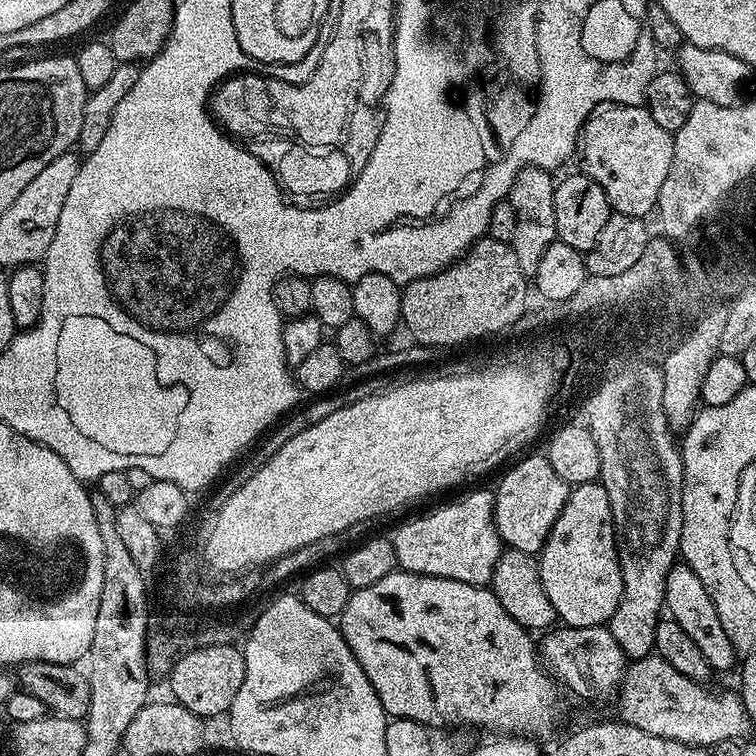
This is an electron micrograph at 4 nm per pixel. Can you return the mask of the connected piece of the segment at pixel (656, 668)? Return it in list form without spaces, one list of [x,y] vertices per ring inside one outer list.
[[[655,654],[644,656],[640,660],[631,661],[624,669],[624,679],[618,689],[618,701],[620,700],[619,719],[626,724],[633,724],[638,730],[642,730],[647,736],[666,738],[683,744],[695,744],[697,746],[711,746],[721,744],[727,740],[739,741],[740,735],[750,727],[748,714],[739,695],[732,692],[711,692],[704,688],[701,681],[686,678],[686,674],[678,674],[670,662]]]

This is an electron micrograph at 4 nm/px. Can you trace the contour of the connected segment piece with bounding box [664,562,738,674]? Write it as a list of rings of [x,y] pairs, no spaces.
[[[678,562],[670,570],[664,591],[664,608],[670,619],[678,622],[678,626],[682,626],[686,635],[696,643],[699,652],[712,667],[713,673],[728,672],[732,667],[737,667],[738,651],[731,644],[730,636],[724,632],[724,625],[719,621],[715,606],[703,585],[702,576],[690,570],[688,564]]]

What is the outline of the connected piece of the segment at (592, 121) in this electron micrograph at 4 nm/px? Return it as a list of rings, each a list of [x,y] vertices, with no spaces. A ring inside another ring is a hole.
[[[609,104],[597,108],[585,120],[578,141],[578,156],[584,159],[583,171],[586,175],[602,186],[613,212],[644,217],[656,207],[662,182],[666,182],[666,174],[670,174],[674,136],[654,122],[647,107]]]

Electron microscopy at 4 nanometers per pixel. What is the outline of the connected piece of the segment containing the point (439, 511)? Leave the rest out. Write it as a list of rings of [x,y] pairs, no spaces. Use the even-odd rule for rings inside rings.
[[[472,492],[453,504],[444,504],[417,520],[408,520],[390,539],[396,551],[397,565],[405,572],[450,578],[488,586],[492,583],[494,566],[502,551],[500,535],[494,522],[493,493]]]

